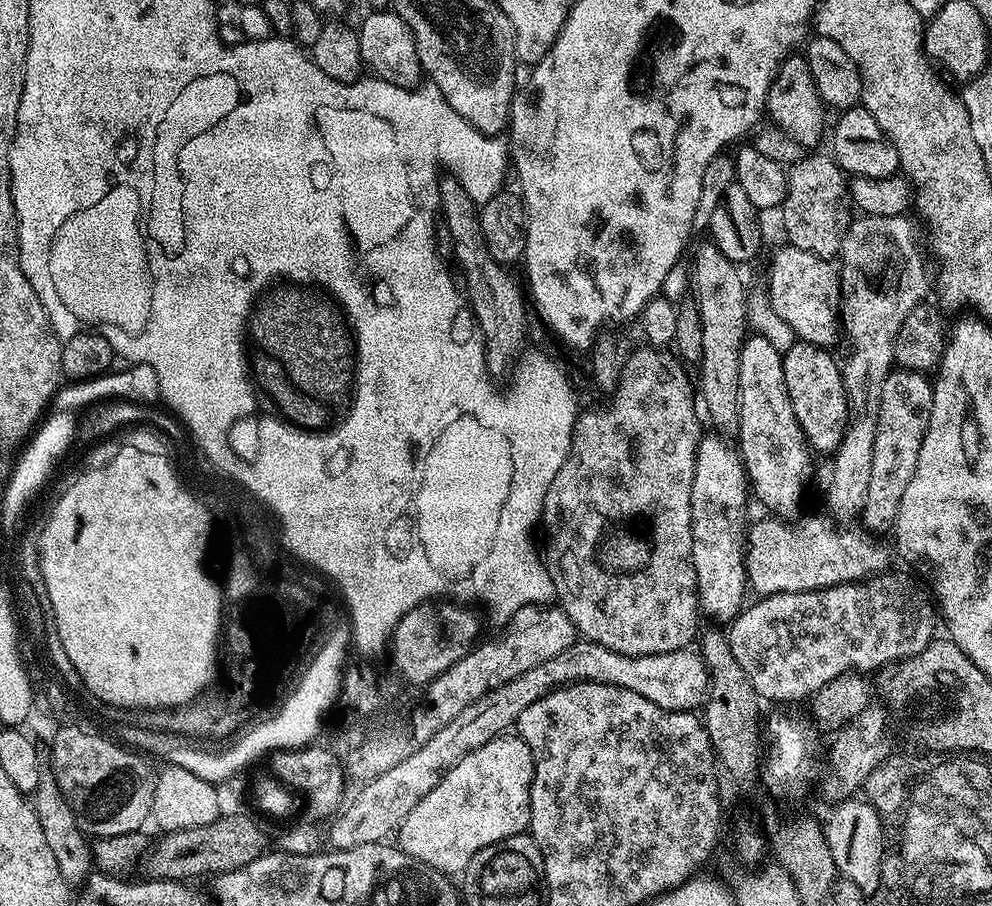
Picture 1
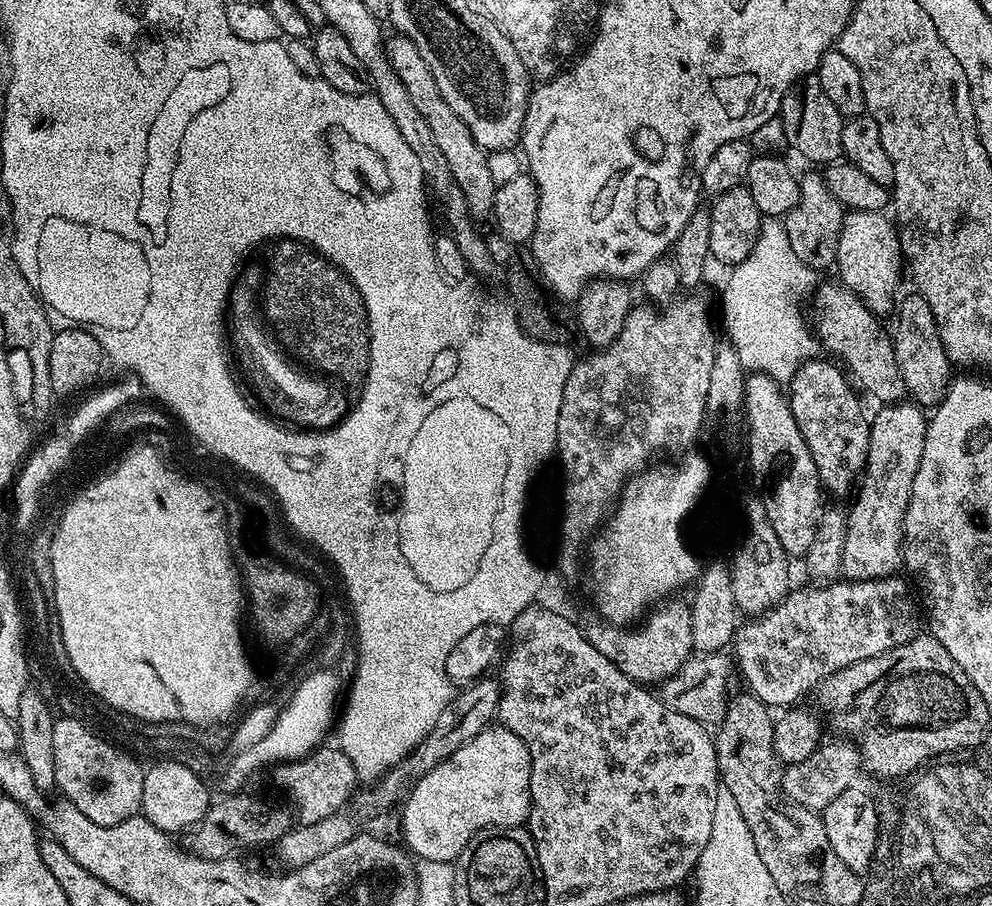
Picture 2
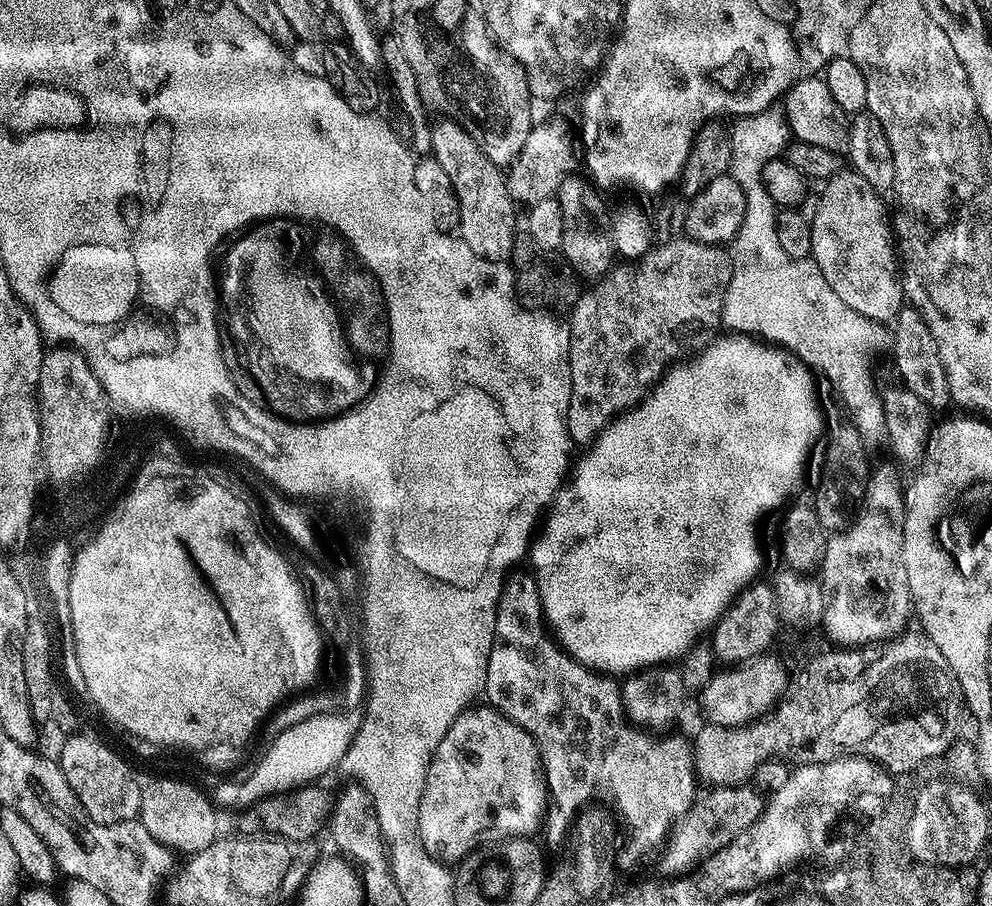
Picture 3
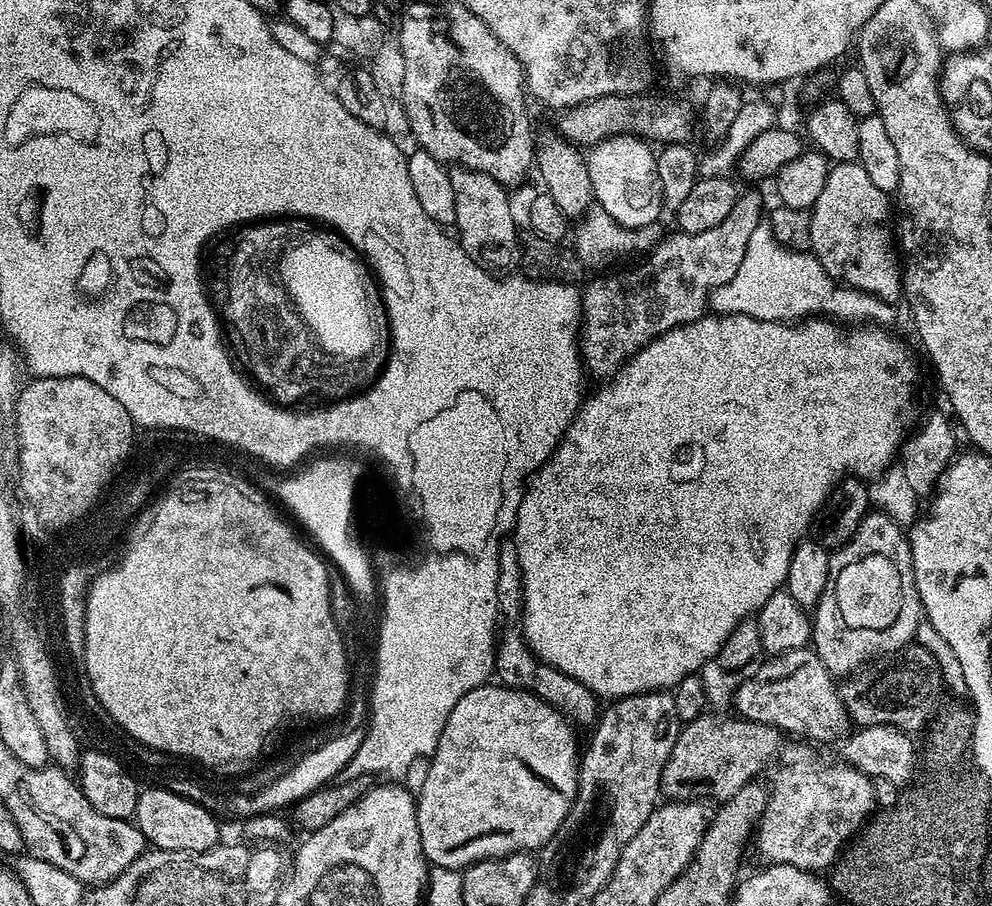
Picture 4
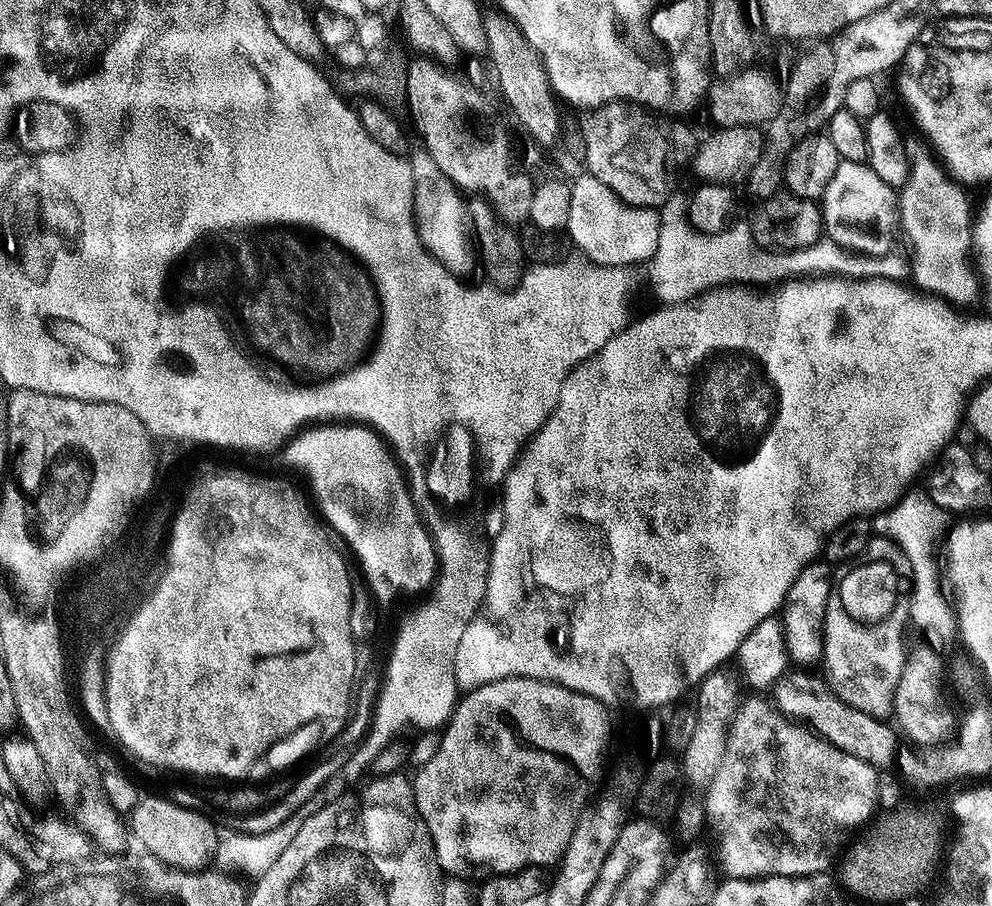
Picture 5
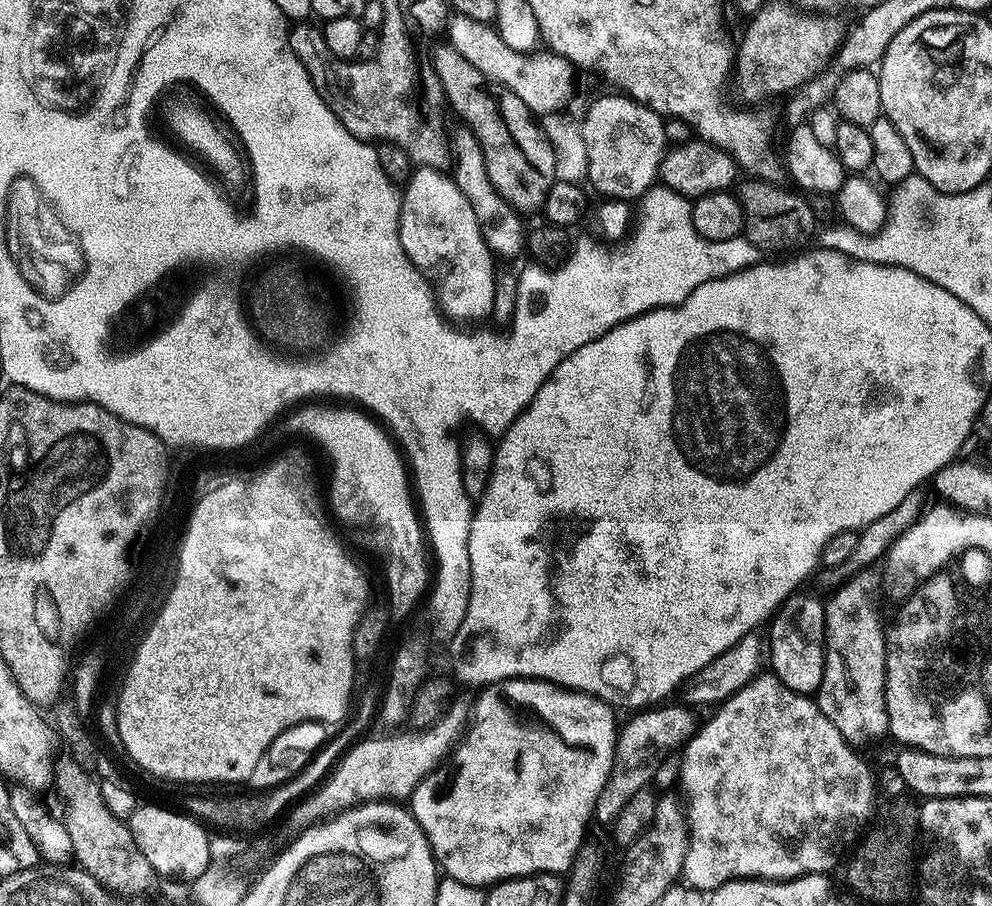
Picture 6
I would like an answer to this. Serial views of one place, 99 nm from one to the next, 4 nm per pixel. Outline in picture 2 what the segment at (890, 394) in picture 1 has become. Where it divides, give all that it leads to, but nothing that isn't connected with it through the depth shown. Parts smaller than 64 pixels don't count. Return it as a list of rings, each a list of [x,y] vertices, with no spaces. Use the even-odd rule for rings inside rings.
[[[915,402],[885,403],[880,410],[876,417],[871,417],[868,457],[854,492],[856,501],[846,512],[848,525],[840,567],[849,581],[895,577],[901,571],[904,515],[914,474],[918,474],[918,462],[922,462],[926,430],[930,427],[925,409]]]

